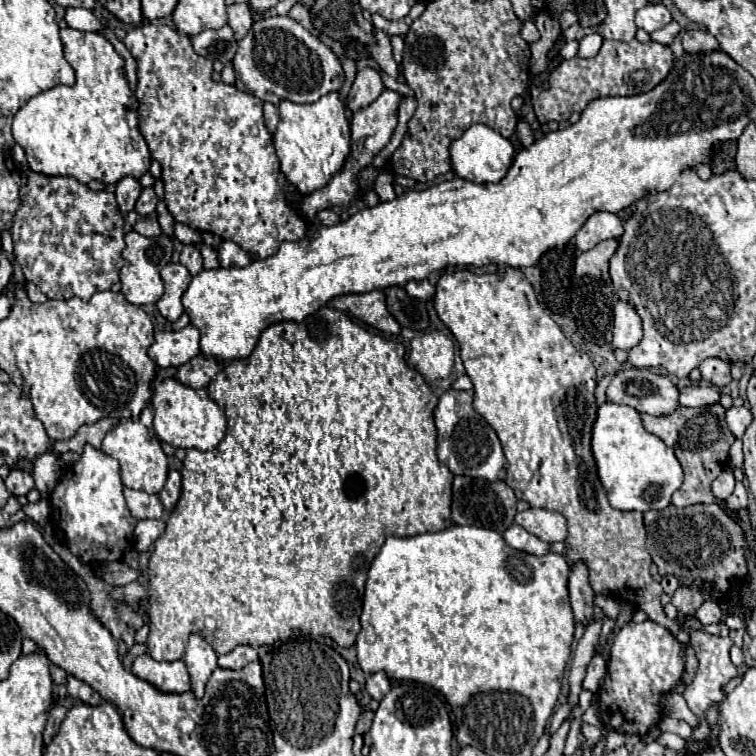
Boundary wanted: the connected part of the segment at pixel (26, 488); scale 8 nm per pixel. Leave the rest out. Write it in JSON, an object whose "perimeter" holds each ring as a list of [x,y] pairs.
{"perimeter":[[[13,469],[13,471],[9,473],[9,477],[5,479],[5,485],[7,485],[9,493],[15,495],[15,497],[19,497],[19,495],[27,495],[27,493],[35,487],[33,477],[31,477],[29,473],[23,473],[21,469]]]}

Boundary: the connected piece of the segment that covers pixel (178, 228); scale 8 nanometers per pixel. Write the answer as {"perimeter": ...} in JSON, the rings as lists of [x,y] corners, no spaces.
{"perimeter":[[[176,223],[174,229],[175,237],[183,244],[203,243],[201,233],[187,226],[182,223]]]}

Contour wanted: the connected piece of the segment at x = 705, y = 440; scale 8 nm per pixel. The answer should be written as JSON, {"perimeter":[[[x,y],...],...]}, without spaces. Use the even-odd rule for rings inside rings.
{"perimeter":[[[721,403],[691,409],[691,407],[679,407],[675,413],[667,417],[653,417],[653,415],[641,415],[643,425],[649,433],[657,435],[667,447],[671,447],[683,467],[685,481],[679,491],[673,493],[671,505],[675,507],[689,507],[697,503],[713,503],[715,497],[711,493],[713,479],[723,471],[727,465],[729,447],[735,443],[733,433],[729,433],[729,427],[725,425],[725,413],[727,409]]]}

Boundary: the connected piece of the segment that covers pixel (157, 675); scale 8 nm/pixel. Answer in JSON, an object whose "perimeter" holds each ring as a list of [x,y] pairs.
{"perimeter":[[[141,655],[133,661],[133,673],[161,691],[185,693],[191,689],[189,673],[183,661],[155,661],[151,655]]]}

